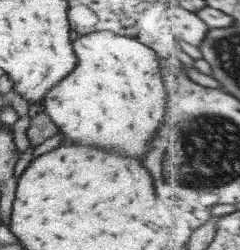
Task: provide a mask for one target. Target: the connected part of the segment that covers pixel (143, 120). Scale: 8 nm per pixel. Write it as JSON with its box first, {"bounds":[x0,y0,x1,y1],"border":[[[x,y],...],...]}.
{"bounds":[42,30,165,160],"border":[[[107,30],[91,32],[85,36],[78,35],[71,41],[71,48],[75,53],[75,68],[49,92],[45,92],[45,98],[42,100],[43,110],[49,116],[48,120],[61,132],[65,142],[105,148],[117,152],[119,156],[143,160],[153,134],[163,122],[165,108],[165,83],[159,74],[162,62],[158,60],[157,53],[142,42],[117,36]]]}

